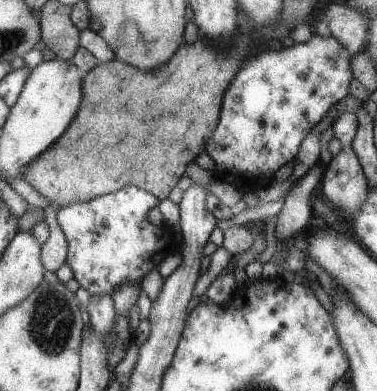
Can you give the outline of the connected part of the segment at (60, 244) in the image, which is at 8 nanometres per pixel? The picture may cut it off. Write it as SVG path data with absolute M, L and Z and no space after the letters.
M51 203L43 209L44 221L50 228L50 237L45 244L42 244L41 257L45 269L51 272L57 272L65 264L68 255L68 242L56 219L60 210L58 204Z

